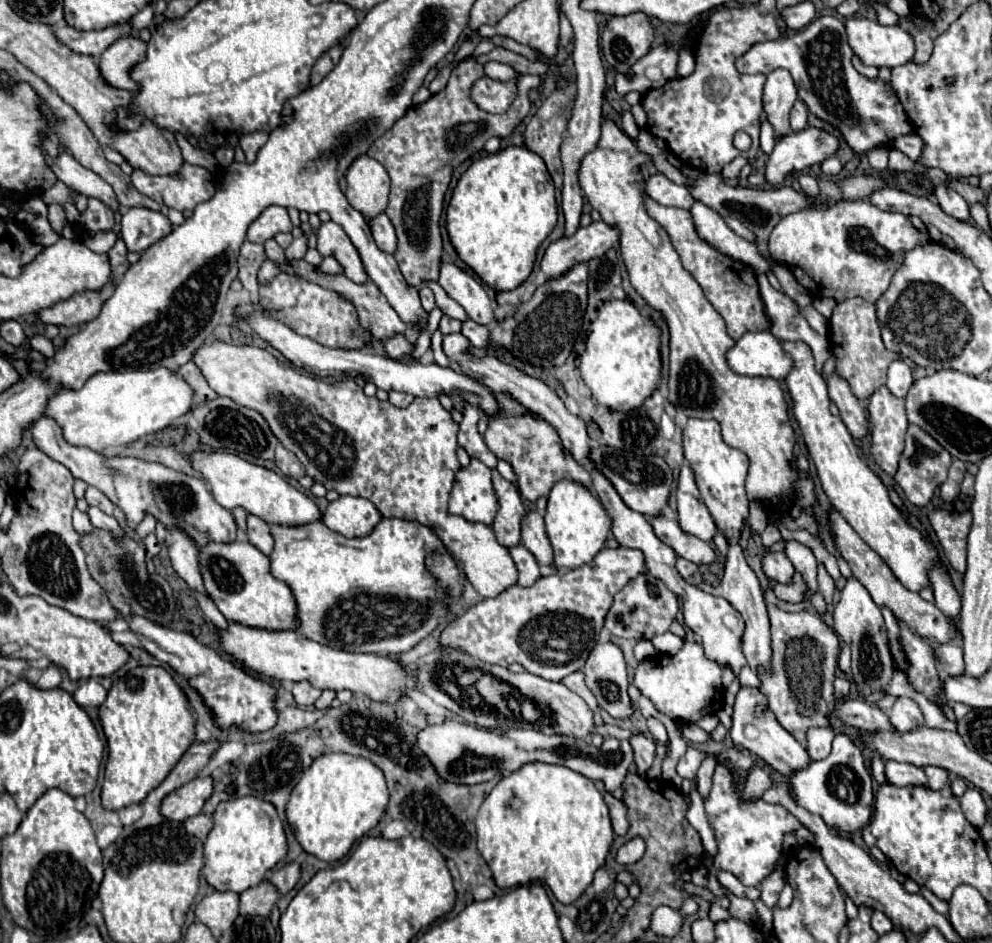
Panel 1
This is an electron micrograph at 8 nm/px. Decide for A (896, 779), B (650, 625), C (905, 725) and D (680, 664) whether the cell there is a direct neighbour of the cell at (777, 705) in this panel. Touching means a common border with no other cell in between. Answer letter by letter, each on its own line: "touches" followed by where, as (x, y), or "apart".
A: apart
B: apart
C: apart
D: apart

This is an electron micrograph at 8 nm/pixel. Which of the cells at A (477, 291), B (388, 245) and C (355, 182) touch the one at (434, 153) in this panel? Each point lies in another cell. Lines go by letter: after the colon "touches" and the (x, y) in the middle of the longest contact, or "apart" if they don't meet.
A: touches (439, 269)
B: touches (394, 230)
C: touches (387, 175)

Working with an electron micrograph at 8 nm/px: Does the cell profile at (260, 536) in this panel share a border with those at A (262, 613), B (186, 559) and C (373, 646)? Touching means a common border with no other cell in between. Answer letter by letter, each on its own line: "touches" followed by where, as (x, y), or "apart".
A: touches (256, 547)
B: apart
C: touches (274, 540)

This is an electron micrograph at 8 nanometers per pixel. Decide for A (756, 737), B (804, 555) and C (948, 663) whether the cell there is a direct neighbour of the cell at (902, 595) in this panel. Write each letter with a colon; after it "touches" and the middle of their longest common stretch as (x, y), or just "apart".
A: apart
B: apart
C: touches (946, 642)

